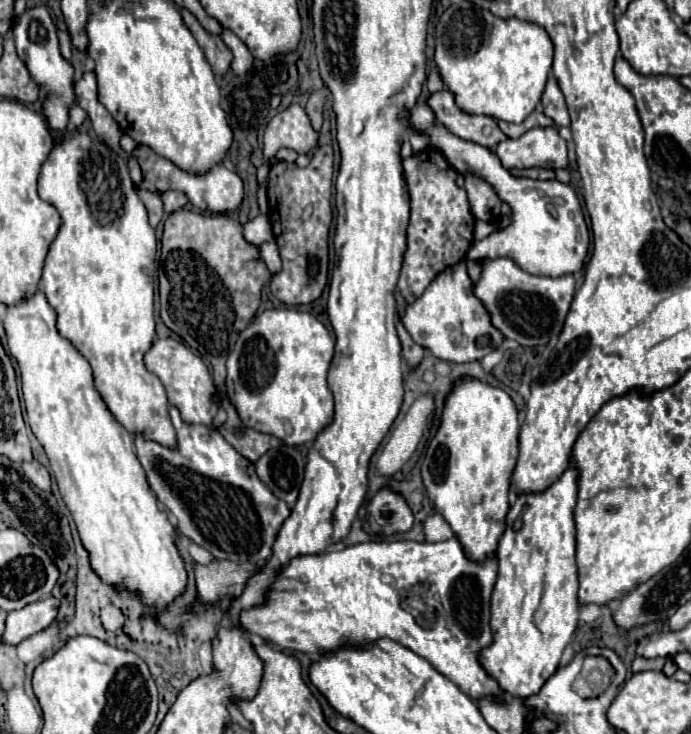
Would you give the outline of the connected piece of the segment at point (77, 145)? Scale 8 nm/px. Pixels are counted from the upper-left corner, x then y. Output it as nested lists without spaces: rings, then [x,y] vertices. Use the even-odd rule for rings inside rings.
[[[77,132],[73,136],[65,136],[61,142],[57,142],[51,150],[51,154],[47,156],[47,160],[43,162],[41,168],[41,176],[39,176],[39,196],[45,202],[51,202],[57,212],[61,214],[61,228],[59,234],[55,236],[55,240],[49,246],[49,254],[45,258],[45,266],[43,266],[43,276],[41,276],[41,290],[45,292],[47,300],[51,302],[51,306],[57,312],[57,328],[59,334],[63,334],[67,340],[73,342],[73,346],[89,360],[91,368],[93,368],[93,376],[95,376],[95,386],[99,390],[99,394],[103,396],[107,408],[113,412],[113,416],[129,430],[129,432],[141,432],[145,434],[145,438],[151,438],[163,446],[175,446],[175,430],[171,426],[169,414],[167,414],[167,396],[165,396],[165,388],[159,382],[159,378],[155,374],[149,374],[145,364],[143,364],[143,356],[151,350],[153,340],[155,340],[155,320],[154,320],[154,275],[156,272],[156,252],[157,238],[155,230],[151,228],[149,220],[147,220],[147,210],[143,206],[143,202],[137,196],[137,190],[133,186],[133,180],[129,176],[127,170],[127,162],[123,154],[117,154],[109,144],[105,144],[99,138],[93,138],[89,132]]]

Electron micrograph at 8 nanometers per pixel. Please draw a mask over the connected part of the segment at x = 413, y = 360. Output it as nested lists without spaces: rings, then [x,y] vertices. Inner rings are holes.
[[[397,322],[397,334],[399,334],[399,340],[401,340],[401,346],[403,346],[403,358],[407,358],[407,362],[409,362],[409,366],[417,366],[419,362],[421,362],[421,358],[423,358],[423,348],[419,346],[419,344],[415,344],[413,340],[411,340],[411,336],[407,334],[407,330],[403,328],[403,324],[401,322]]]

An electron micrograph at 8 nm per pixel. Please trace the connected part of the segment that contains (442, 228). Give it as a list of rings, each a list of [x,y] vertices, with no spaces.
[[[429,146],[423,154],[405,158],[403,172],[407,178],[411,216],[397,288],[407,302],[415,302],[441,270],[465,258],[465,252],[473,242],[475,218],[471,216],[471,210],[467,216],[467,194],[455,184],[457,172],[439,150]]]

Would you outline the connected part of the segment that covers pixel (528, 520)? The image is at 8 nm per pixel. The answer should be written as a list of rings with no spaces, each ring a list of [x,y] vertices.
[[[567,468],[563,476],[541,494],[517,496],[507,514],[507,528],[499,540],[497,584],[491,596],[491,632],[493,642],[479,652],[479,662],[499,688],[515,698],[539,694],[543,684],[557,672],[563,650],[577,628],[577,566],[575,566],[575,522],[573,508],[577,502],[577,470]]]

